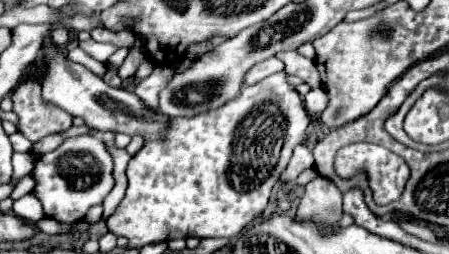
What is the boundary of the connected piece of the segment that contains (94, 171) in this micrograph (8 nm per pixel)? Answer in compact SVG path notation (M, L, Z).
M83 134L63 140L59 148L37 158L31 172L35 178L33 194L41 200L45 216L59 222L83 220L91 206L103 204L105 196L115 186L113 178L113 156L105 142L93 134Z

